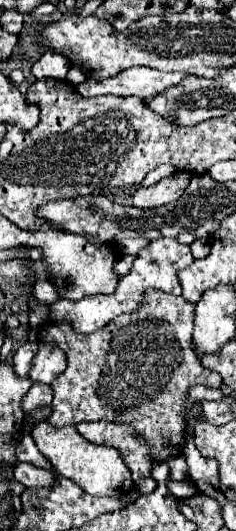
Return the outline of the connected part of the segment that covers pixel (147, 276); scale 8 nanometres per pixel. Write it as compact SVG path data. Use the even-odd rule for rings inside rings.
M163 237L163 239L151 241L147 247L143 247L137 253L131 273L125 275L119 281L115 293L111 293L111 295L91 295L91 297L85 297L81 301L55 301L55 305L51 309L51 319L69 319L73 323L75 331L93 333L93 331L105 327L115 317L119 317L123 313L133 313L141 305L139 301L143 299L145 289L159 289L159 291L165 291L165 293L171 293L171 295L181 295L181 285L179 285L177 273L181 269L185 269L187 265L191 265L193 261L195 259L191 255L189 245L183 245L177 239Z

